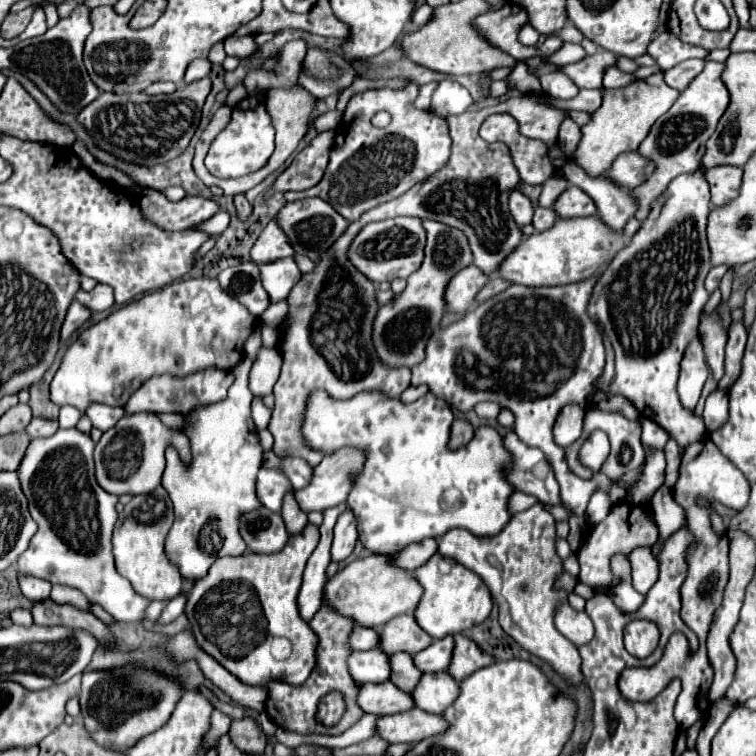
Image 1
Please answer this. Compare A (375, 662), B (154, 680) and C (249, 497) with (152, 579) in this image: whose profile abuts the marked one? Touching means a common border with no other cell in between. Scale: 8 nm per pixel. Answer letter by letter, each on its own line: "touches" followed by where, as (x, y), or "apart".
A: apart
B: apart
C: touches (165, 538)

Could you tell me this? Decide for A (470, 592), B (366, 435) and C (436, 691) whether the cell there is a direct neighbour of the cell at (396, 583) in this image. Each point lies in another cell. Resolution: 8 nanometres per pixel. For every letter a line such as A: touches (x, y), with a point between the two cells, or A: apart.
A: touches (421, 592)
B: touches (381, 553)
C: apart

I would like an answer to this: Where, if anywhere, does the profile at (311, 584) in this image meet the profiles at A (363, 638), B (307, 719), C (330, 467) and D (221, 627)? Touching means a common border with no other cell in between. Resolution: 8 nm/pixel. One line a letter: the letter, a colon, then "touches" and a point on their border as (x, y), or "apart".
A: apart
B: touches (317, 610)
C: touches (334, 506)
D: touches (302, 578)

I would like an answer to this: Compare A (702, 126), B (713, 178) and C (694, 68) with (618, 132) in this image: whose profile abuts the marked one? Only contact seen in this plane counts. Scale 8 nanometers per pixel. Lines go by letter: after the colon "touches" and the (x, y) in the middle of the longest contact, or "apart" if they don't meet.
A: touches (656, 120)
B: apart
C: touches (669, 85)

